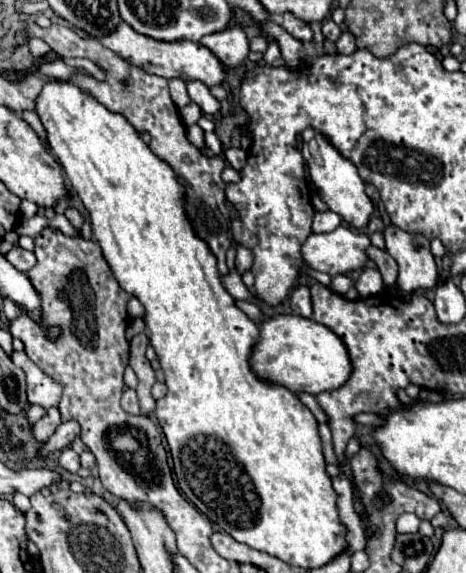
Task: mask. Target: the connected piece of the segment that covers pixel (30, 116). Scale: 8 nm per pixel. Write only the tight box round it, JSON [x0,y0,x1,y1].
[21,111,47,143]

